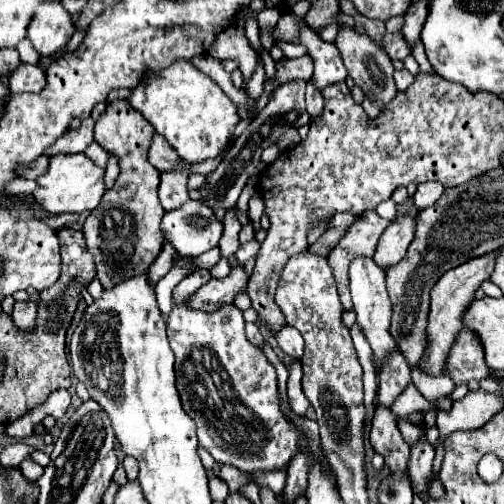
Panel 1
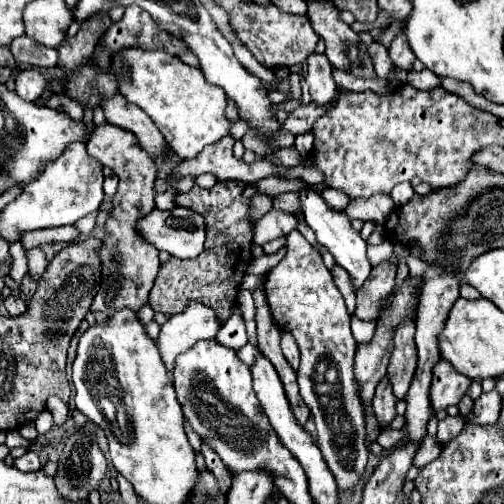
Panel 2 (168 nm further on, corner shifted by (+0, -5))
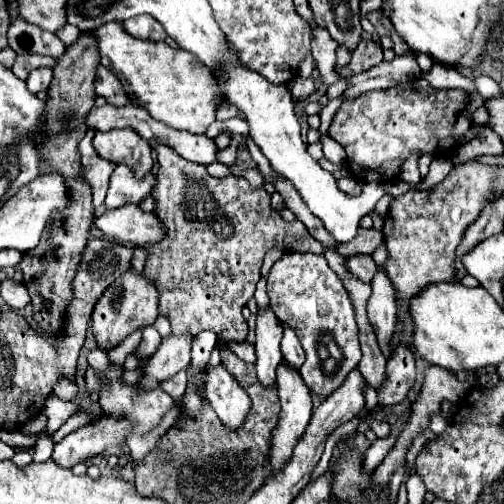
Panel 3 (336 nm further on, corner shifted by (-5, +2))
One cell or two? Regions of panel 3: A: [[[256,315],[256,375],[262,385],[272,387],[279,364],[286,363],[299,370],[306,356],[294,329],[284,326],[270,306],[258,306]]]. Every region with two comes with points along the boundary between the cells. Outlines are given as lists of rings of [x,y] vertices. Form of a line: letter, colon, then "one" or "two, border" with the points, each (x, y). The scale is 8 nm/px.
A: two, border (284, 326), (279, 344), (284, 362)

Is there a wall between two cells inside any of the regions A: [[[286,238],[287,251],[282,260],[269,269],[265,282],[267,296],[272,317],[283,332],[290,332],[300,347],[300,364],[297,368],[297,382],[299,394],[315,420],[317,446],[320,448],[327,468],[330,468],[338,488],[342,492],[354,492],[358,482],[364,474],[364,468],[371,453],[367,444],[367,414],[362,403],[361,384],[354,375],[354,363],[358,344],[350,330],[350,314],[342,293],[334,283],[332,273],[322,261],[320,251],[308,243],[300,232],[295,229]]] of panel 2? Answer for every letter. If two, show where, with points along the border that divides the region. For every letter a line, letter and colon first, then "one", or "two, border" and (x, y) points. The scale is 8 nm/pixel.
A: one

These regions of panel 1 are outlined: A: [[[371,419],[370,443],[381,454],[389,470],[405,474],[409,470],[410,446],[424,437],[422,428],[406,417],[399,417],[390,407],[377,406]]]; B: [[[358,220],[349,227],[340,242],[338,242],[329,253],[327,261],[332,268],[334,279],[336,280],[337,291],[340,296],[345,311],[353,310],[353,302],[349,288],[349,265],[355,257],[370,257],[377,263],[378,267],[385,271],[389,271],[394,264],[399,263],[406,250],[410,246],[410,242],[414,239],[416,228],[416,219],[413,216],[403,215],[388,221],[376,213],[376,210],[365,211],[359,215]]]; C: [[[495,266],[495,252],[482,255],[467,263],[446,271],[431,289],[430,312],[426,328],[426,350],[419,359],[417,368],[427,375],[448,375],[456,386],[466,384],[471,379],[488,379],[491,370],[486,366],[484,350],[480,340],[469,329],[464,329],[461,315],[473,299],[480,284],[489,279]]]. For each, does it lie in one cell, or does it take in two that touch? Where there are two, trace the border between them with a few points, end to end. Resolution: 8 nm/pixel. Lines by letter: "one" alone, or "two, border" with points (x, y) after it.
A: two, border (400, 417), (396, 421), (398, 432), (410, 445)
B: two, border (391, 221), (381, 233), (371, 258)
C: two, border (462, 327), (445, 356), (445, 373)

